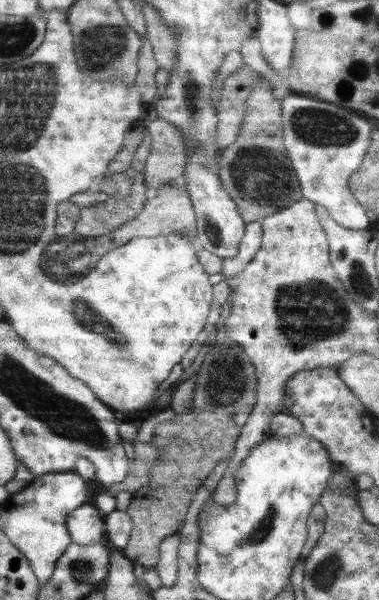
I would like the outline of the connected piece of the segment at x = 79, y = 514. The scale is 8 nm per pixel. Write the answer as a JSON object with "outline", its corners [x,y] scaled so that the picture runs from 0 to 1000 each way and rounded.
{"outline":[[[224,838],[177,858],[177,883],[195,905],[277,905],[277,863],[253,843]]]}

